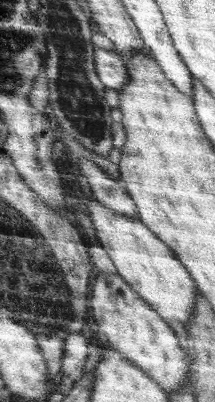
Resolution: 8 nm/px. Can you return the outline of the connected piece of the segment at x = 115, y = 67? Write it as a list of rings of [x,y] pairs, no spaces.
[[[95,48],[95,73],[107,88],[123,90],[129,82],[129,69],[124,58],[115,50]]]

